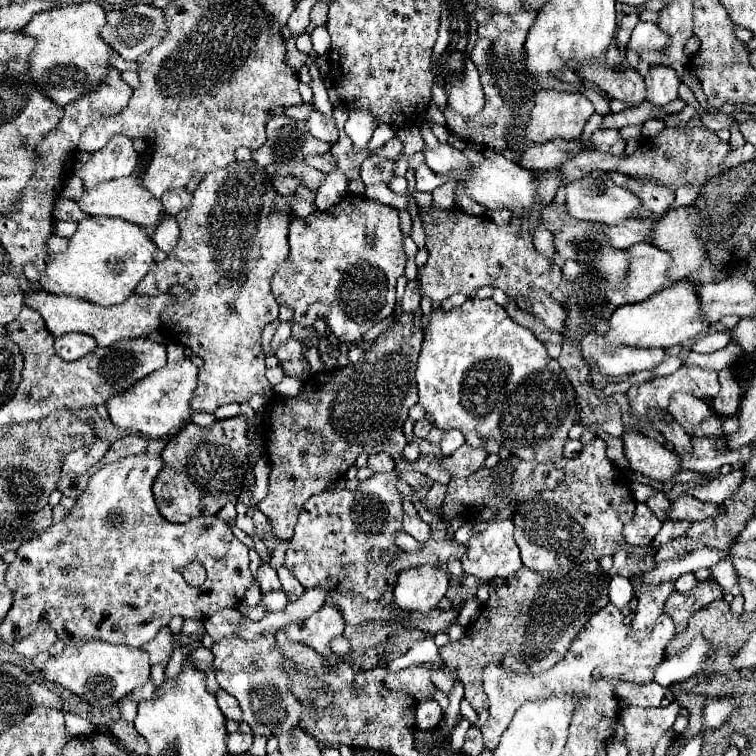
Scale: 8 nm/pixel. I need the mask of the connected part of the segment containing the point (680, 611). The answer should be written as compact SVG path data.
M705 580L697 588L689 592L673 592L665 602L665 614L669 614L675 622L677 632L687 628L687 620L701 608L709 606L715 600L721 600L723 592L715 580Z

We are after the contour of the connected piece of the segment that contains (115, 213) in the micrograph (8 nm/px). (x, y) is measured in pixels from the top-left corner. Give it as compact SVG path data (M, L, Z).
M127 176L119 180L103 182L91 190L85 190L83 196L77 200L79 208L91 216L111 216L111 218L123 218L133 224L139 224L143 228L155 228L161 222L163 204L143 188L143 180L137 176Z

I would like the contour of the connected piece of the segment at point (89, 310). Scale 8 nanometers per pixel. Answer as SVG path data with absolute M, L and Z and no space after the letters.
M43 290L25 294L25 304L35 308L43 316L47 330L55 338L67 332L83 332L83 334L93 336L99 346L111 346L113 342L119 342L125 338L149 336L151 332L155 332L161 326L163 304L169 306L171 300L173 300L171 294L161 294L161 296L133 294L123 304L117 304L117 306L95 306L93 302L83 302L79 298L71 298L65 294L49 294Z

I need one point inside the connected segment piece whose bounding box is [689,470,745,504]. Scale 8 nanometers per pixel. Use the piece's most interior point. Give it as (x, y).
(720, 488)

